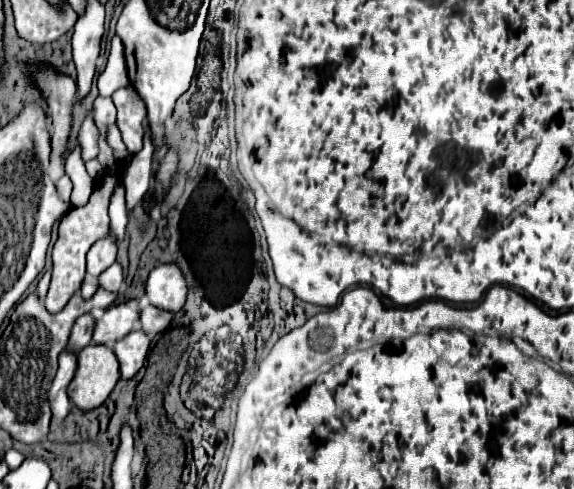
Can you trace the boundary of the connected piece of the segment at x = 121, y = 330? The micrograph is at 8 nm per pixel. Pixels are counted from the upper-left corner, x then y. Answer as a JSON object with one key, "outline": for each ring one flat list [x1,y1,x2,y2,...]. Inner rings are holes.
{"outline":[[128,300,122,304,114,304,106,310,106,314,96,322,94,330,94,342,96,344,108,344,112,346,116,340,122,340,134,330,134,324,138,328,138,300]]}

